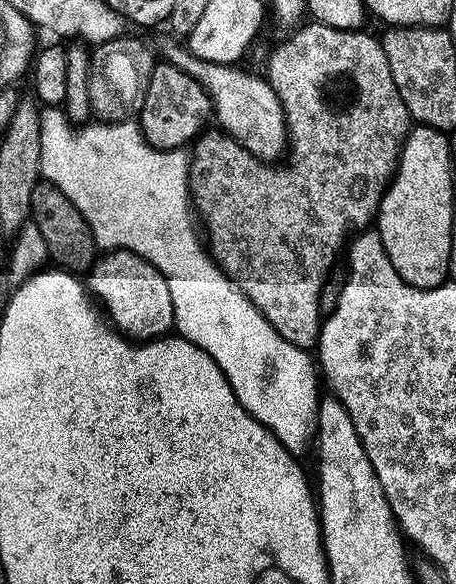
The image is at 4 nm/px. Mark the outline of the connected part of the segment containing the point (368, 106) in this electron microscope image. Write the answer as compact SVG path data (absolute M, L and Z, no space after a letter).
M311 21L310 26L302 24L297 27L289 35L290 38L287 42L282 42L274 51L270 54L270 74L268 73L268 81L270 87L276 92L276 96L282 102L282 115L286 118L286 133L288 135L288 146L292 151L294 150L294 166L278 166L282 164L271 164L269 161L258 158L254 154L249 152L240 145L235 138L230 137L229 134L223 132L221 129L214 128L214 131L203 133L201 137L193 143L192 146L192 157L190 158L190 197L192 199L193 209L196 211L197 217L206 225L206 230L210 233L210 242L208 238L208 253L215 262L218 263L219 268L224 271L229 278L244 292L244 296L248 296L248 300L252 300L252 304L258 311L265 316L268 320L268 324L272 324L272 328L276 328L276 332L280 332L280 336L284 336L284 340L288 340L288 344L292 344L296 348L310 352L315 349L318 345L318 337L322 331L322 323L324 321L324 309L322 310L322 289L326 286L326 277L330 274L330 269L334 266L334 261L338 258L338 253L343 253L344 247L351 241L353 235L367 229L375 221L378 206L382 203L382 198L386 194L386 188L390 185L391 178L394 177L394 171L398 168L398 157L402 155L402 145L406 142L406 135L410 133L412 129L412 119L408 108L404 104L404 100L400 100L400 92L396 88L396 80L392 80L392 68L388 68L388 56L384 56L384 48L382 47L381 41L377 37L374 38L370 34L362 34L361 29L357 30L341 30L340 28L332 28L331 26L325 26L322 22Z

